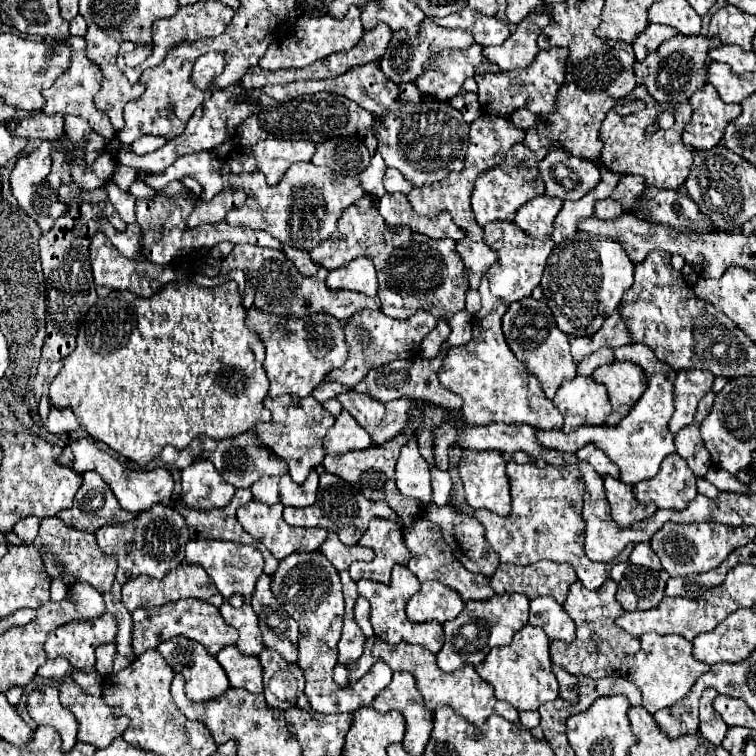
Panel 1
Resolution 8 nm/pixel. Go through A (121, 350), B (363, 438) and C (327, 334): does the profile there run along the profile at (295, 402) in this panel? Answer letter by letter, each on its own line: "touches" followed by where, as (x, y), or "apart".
A: touches (268, 410)
B: touches (324, 436)
C: touches (290, 393)

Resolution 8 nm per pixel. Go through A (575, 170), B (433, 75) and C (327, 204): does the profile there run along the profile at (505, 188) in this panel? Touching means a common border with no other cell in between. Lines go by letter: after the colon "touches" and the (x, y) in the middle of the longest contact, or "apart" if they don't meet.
A: touches (540, 173)
B: apart
C: apart

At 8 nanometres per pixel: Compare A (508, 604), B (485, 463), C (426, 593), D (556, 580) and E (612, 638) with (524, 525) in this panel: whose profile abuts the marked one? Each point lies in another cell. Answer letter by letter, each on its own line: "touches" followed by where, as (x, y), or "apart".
A: apart
B: touches (510, 496)
C: apart
D: touches (545, 561)
E: touches (592, 590)

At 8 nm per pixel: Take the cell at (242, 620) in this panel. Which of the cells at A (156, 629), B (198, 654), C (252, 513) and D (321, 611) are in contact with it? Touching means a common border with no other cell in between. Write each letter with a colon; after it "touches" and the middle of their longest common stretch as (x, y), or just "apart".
A: touches (229, 625)
B: apart
C: apart
D: apart

